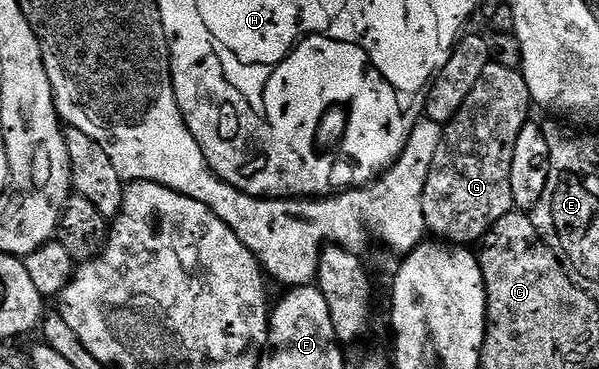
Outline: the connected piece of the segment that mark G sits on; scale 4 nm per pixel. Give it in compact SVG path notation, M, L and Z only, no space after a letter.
M488 63L481 79L473 83L469 99L461 103L461 111L443 125L443 138L425 179L423 214L428 230L439 236L436 238L464 247L470 241L482 242L493 223L515 209L509 171L517 135L529 124L531 109L531 92L522 72Z

